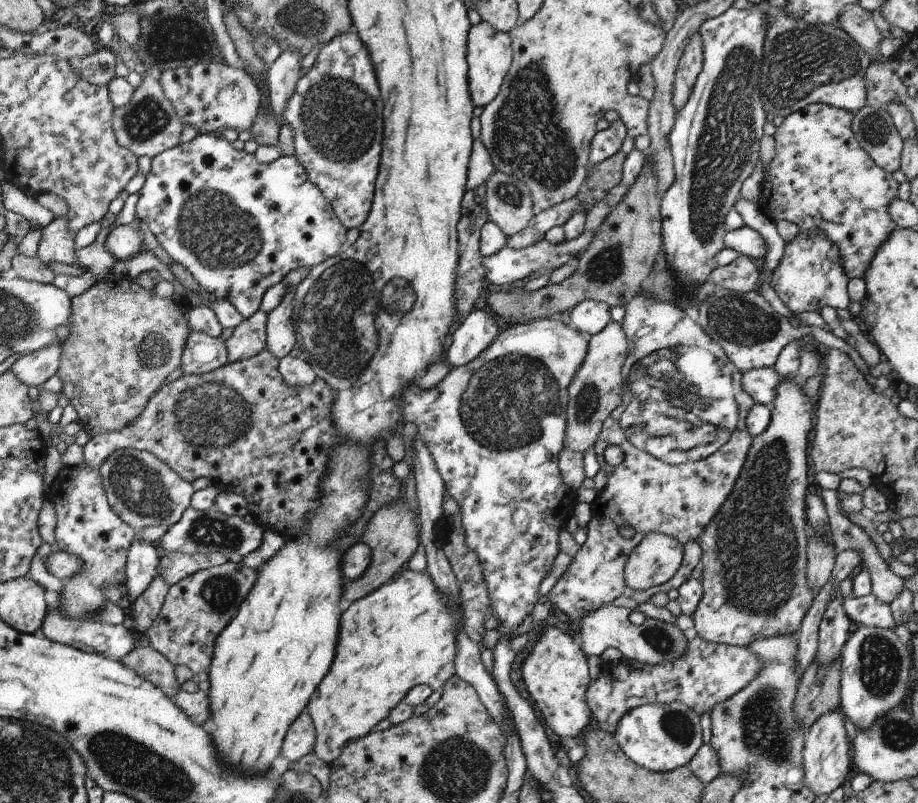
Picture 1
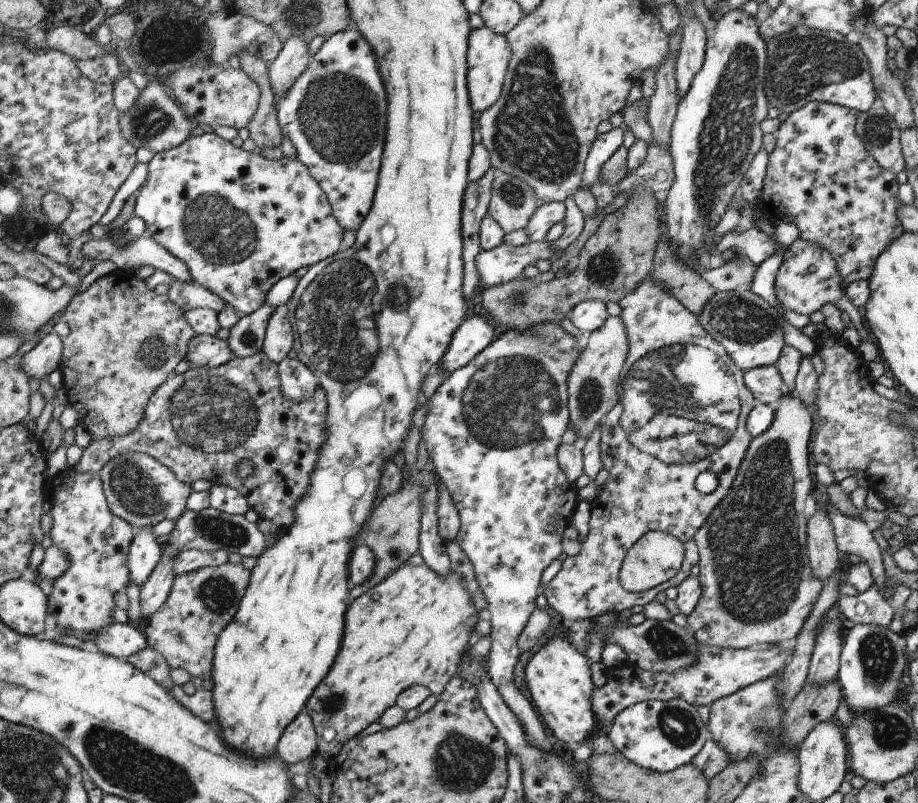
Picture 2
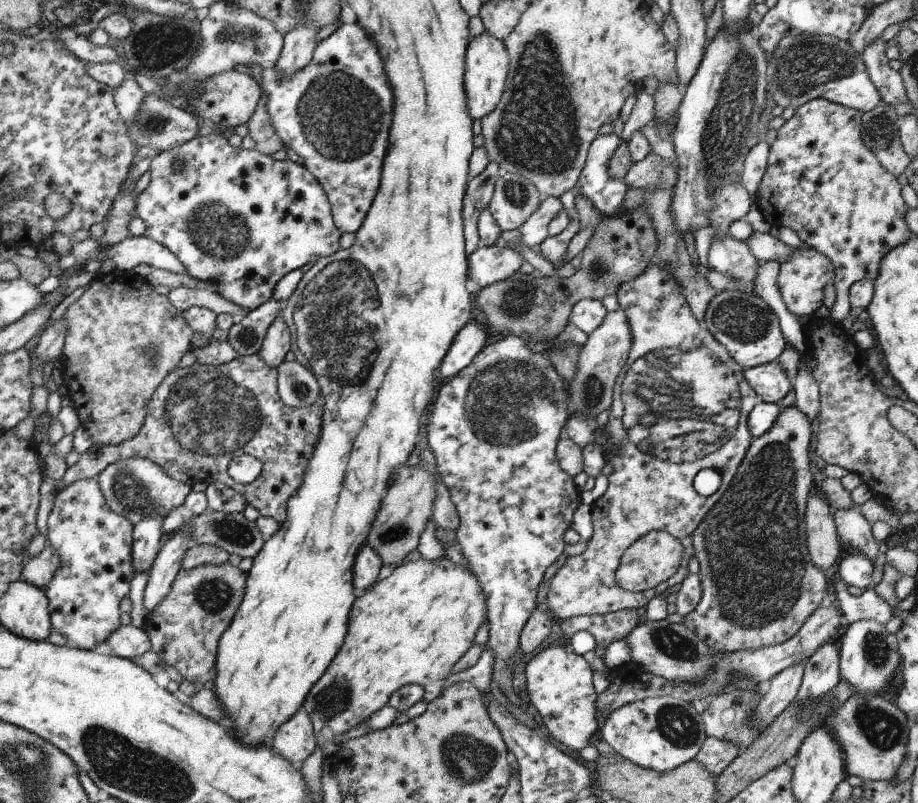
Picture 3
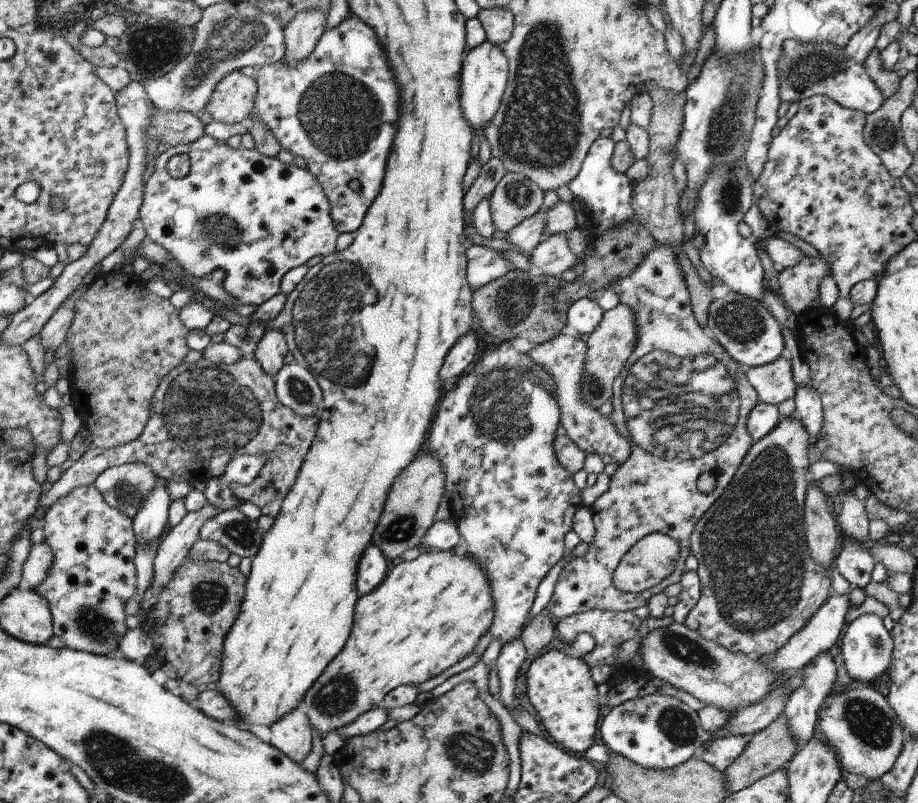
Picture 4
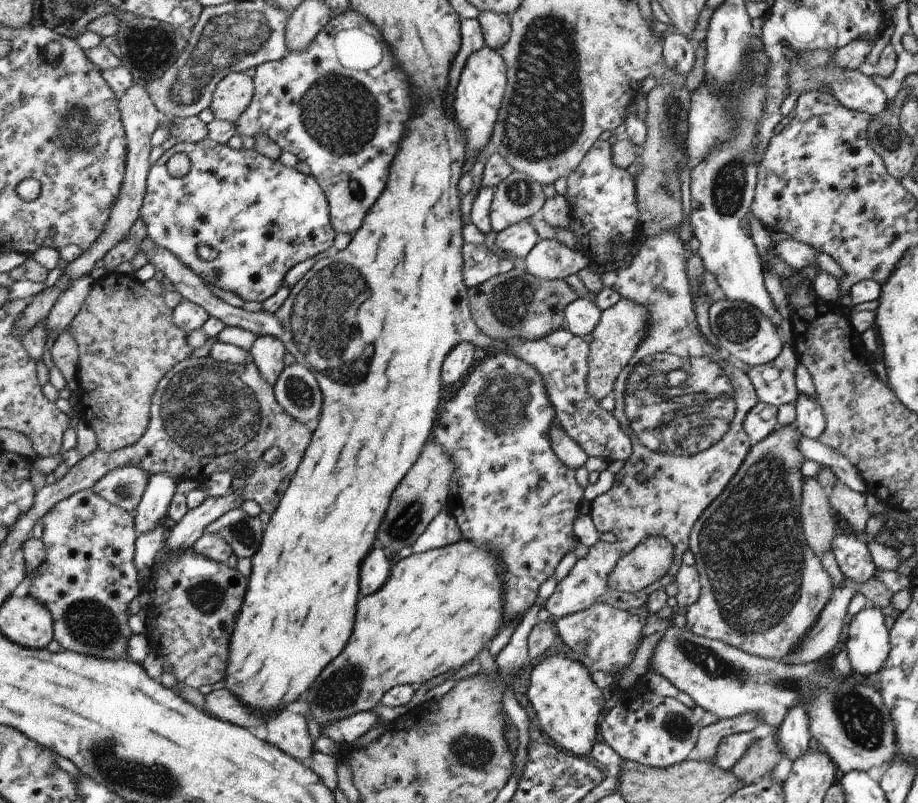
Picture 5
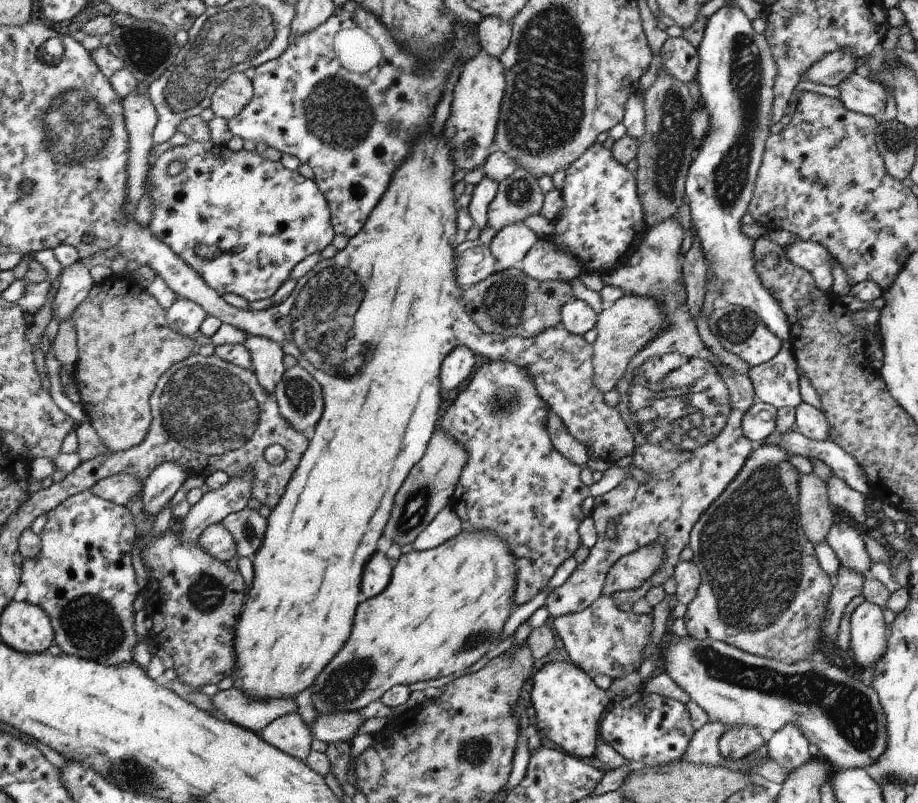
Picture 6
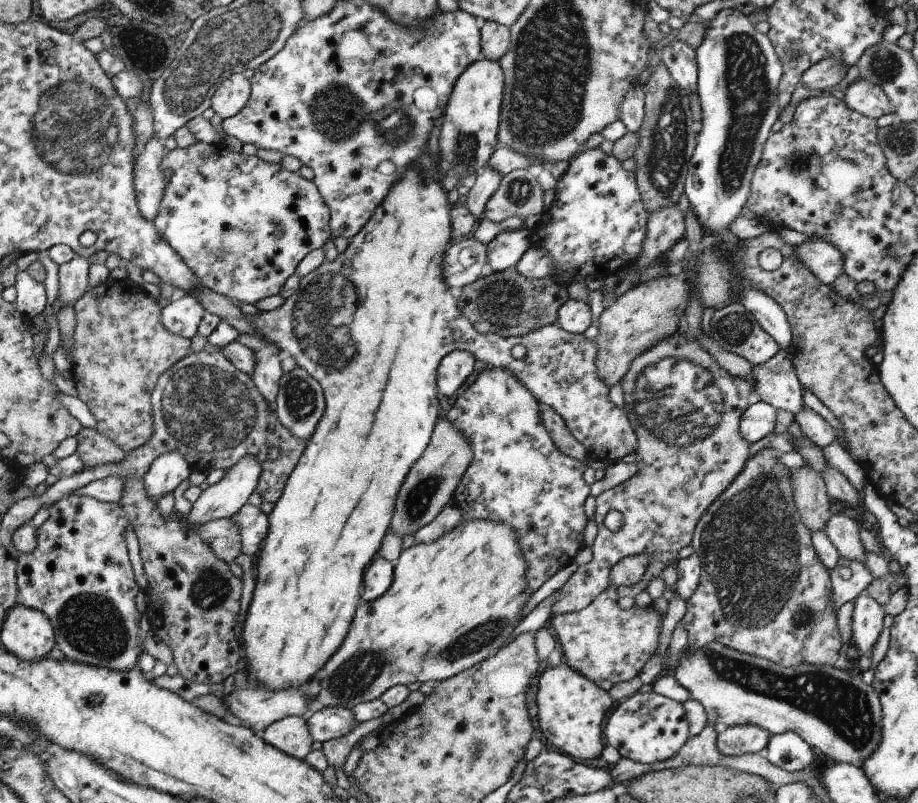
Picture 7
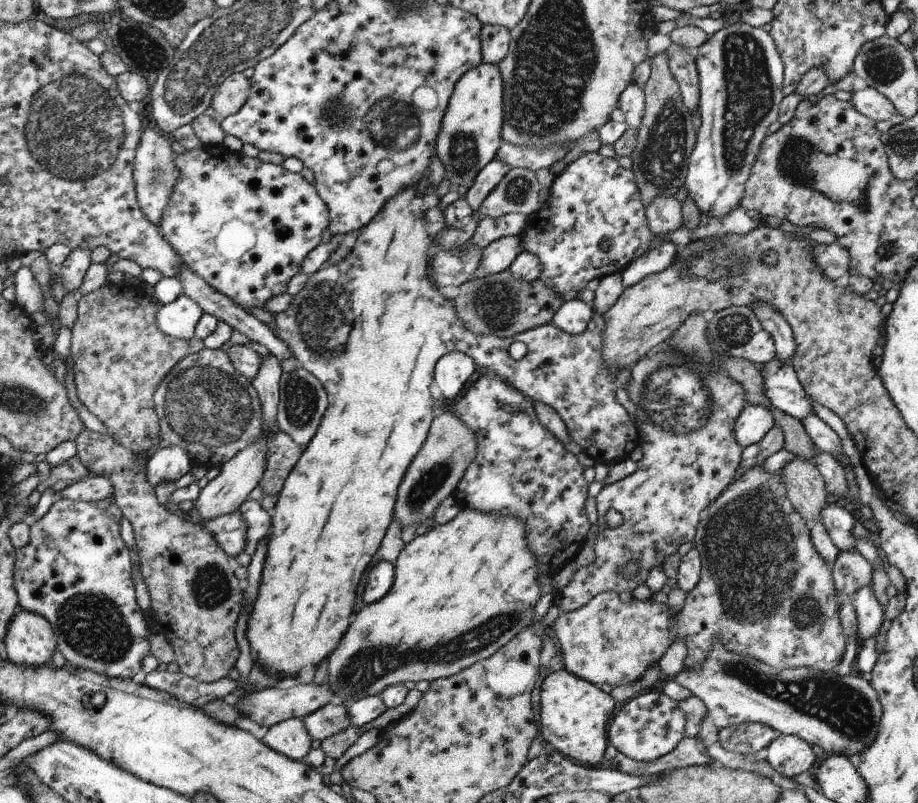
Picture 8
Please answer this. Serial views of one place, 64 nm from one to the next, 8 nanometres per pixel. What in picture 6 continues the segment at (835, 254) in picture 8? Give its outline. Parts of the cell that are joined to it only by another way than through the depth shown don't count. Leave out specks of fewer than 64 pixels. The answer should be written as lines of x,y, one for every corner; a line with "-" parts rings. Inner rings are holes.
796,239
784,247
786,258
796,266
812,273
816,286
825,293
832,291
834,277
831,264
836,262
831,252
821,244

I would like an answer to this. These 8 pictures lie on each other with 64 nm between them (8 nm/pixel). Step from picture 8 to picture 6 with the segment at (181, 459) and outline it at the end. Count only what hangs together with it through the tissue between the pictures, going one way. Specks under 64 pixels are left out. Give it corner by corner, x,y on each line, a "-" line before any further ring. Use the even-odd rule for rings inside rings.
166,461
158,465
150,476
143,479
143,490
140,494
143,513
149,517
160,514
188,476
176,462

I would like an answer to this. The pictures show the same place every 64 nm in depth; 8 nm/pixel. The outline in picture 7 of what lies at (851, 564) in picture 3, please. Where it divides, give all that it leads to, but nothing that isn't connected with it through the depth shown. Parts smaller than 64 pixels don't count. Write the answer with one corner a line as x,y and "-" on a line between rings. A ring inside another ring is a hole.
842,512
832,514
824,526
824,531
840,557
858,560
858,562
866,561
865,549
859,536
860,526
849,516

